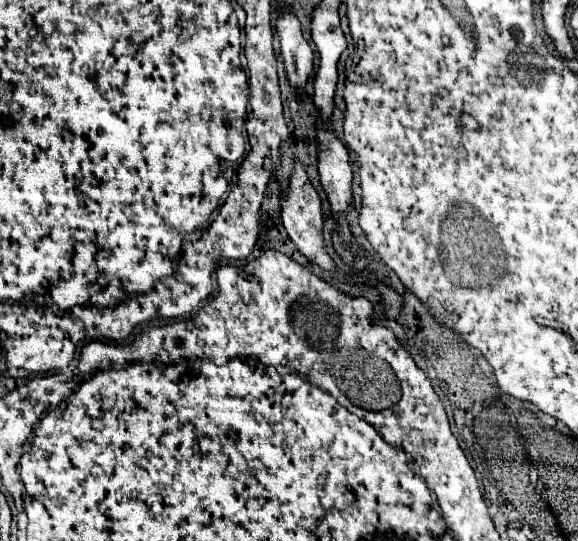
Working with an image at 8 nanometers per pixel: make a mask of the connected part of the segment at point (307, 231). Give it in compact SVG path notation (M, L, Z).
M295 164L295 168L293 168L291 182L289 182L289 196L281 204L281 220L283 220L283 226L285 226L287 234L289 234L289 238L299 248L301 254L305 254L321 270L331 272L331 274L337 272L337 264L335 264L333 256L327 252L327 246L323 242L323 210L321 210L321 198L315 192L315 188L311 186L311 182L309 182L309 178L305 174L305 168L301 164Z

